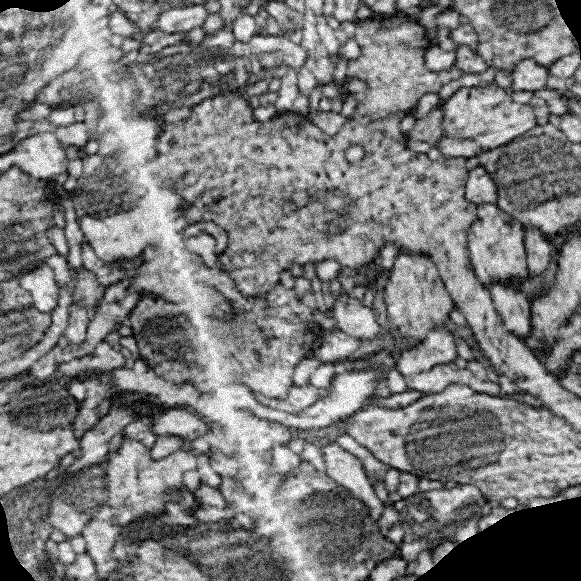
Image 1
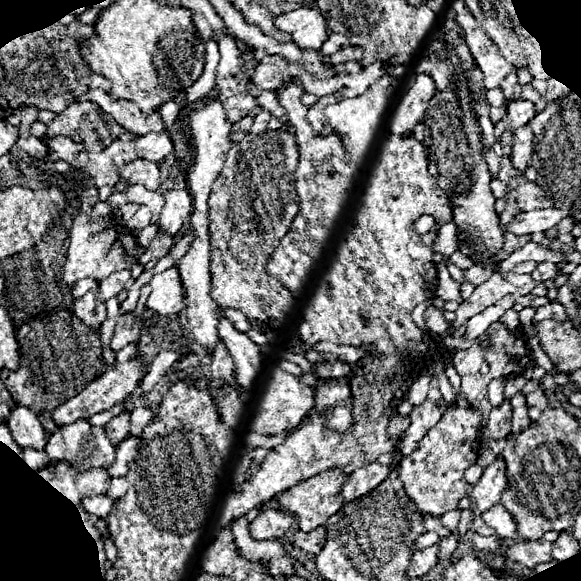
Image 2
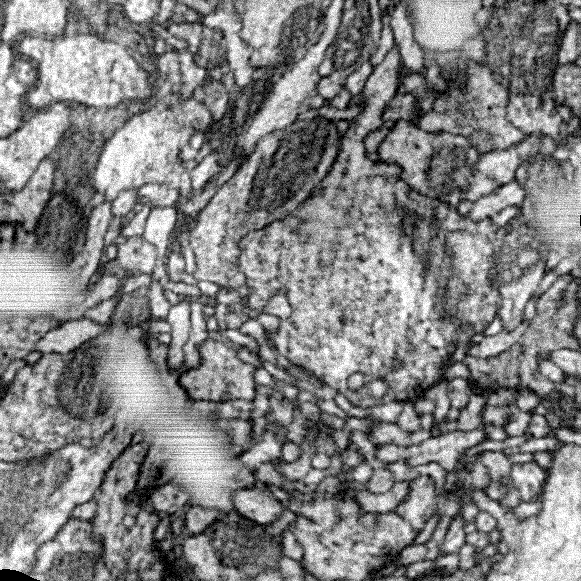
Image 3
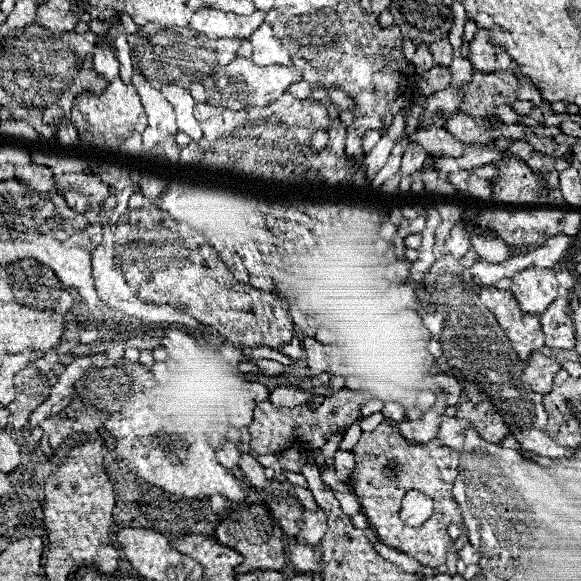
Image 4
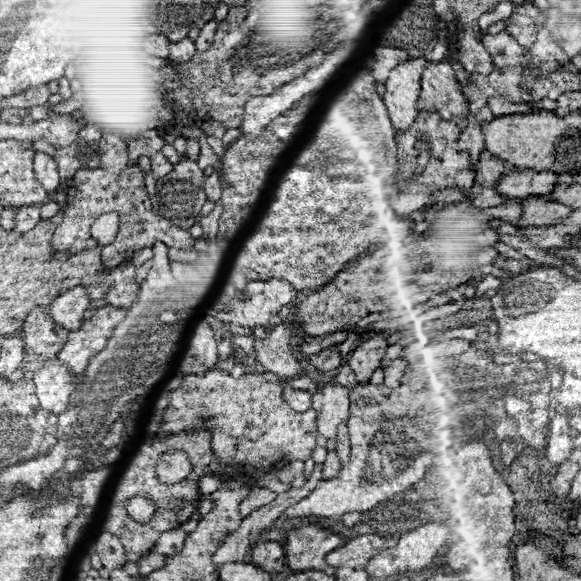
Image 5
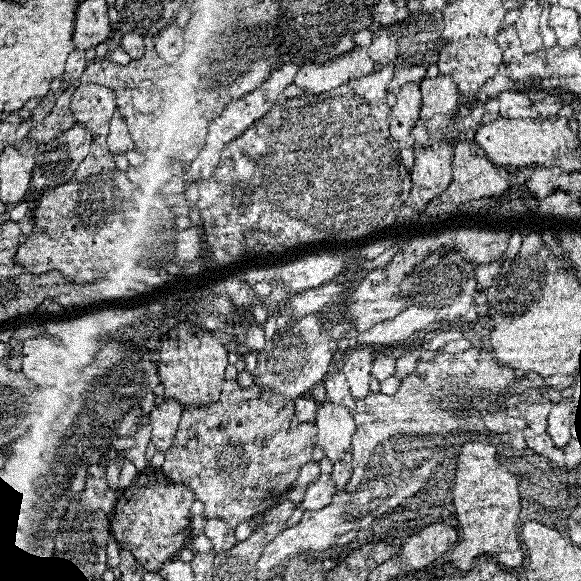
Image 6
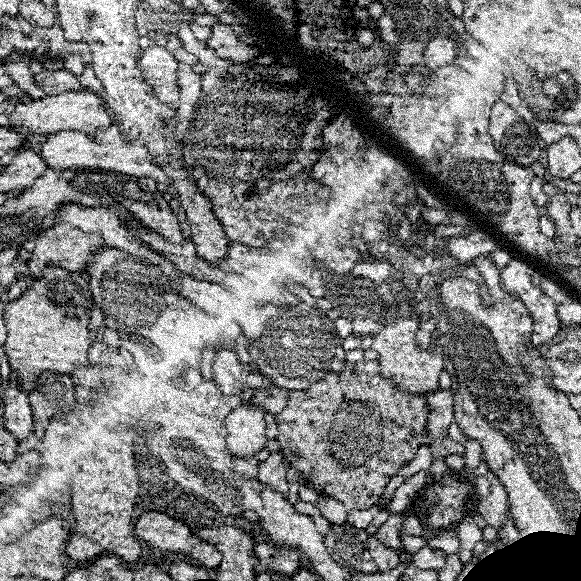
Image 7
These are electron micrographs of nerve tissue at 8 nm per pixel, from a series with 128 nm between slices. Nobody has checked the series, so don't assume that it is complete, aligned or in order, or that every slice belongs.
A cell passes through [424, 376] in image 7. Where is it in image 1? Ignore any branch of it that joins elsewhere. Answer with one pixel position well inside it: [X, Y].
[415, 296]

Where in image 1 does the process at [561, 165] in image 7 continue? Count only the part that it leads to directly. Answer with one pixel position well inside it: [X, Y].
[528, 76]

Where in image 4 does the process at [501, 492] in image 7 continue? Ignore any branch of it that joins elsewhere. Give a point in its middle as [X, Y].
[451, 434]

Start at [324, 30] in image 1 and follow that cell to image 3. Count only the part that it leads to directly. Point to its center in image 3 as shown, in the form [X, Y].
[446, 450]

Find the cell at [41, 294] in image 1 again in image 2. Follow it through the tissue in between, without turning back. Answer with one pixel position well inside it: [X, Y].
[308, 31]

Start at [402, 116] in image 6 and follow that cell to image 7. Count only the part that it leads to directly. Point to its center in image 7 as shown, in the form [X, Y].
[190, 85]

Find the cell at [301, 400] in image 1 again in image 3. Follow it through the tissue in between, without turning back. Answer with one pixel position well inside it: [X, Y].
[178, 316]

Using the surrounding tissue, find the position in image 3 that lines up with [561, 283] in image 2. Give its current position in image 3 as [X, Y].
[542, 437]

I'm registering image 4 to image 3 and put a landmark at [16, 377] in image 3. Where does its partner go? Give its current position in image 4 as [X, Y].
[387, 547]

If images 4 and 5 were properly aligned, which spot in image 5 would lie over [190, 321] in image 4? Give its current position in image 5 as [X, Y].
[372, 328]

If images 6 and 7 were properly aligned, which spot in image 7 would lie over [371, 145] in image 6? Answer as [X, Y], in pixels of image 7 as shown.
[211, 116]

